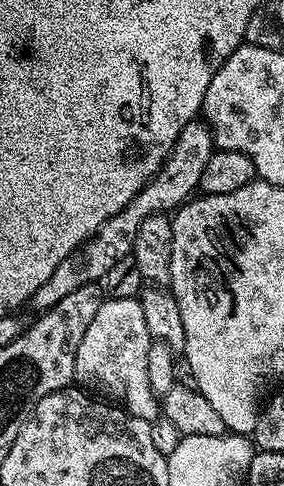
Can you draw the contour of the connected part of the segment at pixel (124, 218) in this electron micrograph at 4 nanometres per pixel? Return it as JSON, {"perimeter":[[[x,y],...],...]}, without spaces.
{"perimeter":[[[204,120],[188,121],[183,131],[179,131],[179,139],[175,139],[169,157],[161,164],[161,170],[153,174],[151,180],[127,203],[127,207],[107,219],[79,248],[71,251],[71,255],[67,255],[67,259],[63,259],[59,267],[55,267],[51,279],[47,279],[47,283],[43,283],[43,287],[33,293],[31,305],[37,308],[36,312],[45,313],[55,307],[59,299],[67,299],[71,291],[79,291],[79,287],[100,282],[101,277],[107,275],[108,269],[118,259],[132,254],[135,235],[139,235],[139,226],[143,219],[147,219],[147,215],[170,211],[176,205],[183,204],[193,192],[196,194],[200,190],[207,159],[211,159],[214,151],[213,134]]]}

